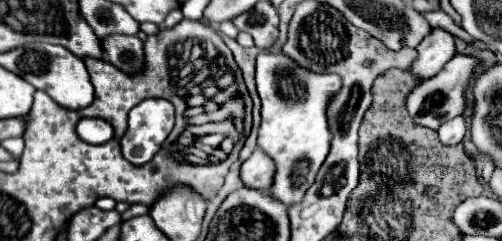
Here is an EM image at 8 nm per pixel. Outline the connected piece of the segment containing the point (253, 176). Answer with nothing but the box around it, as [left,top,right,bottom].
[241,148,275,192]

